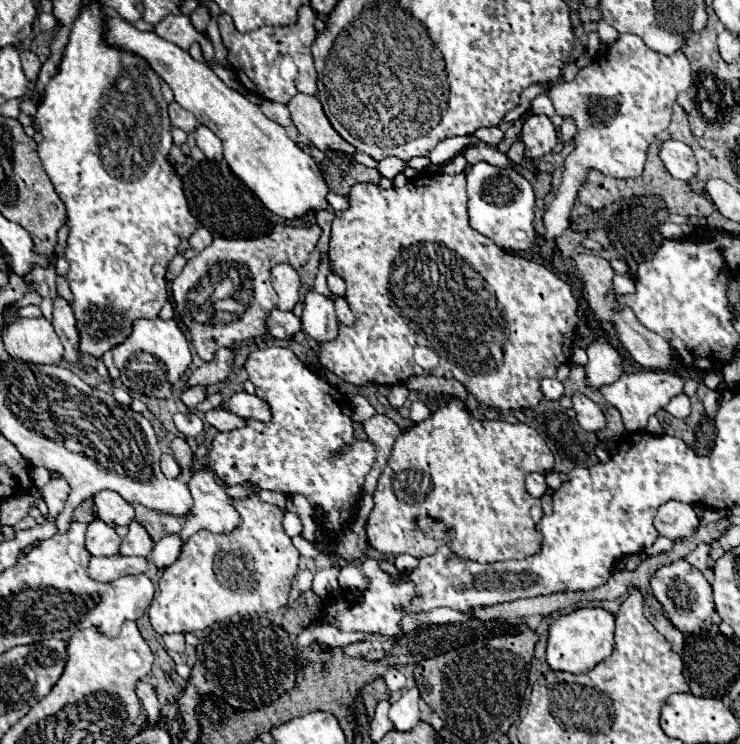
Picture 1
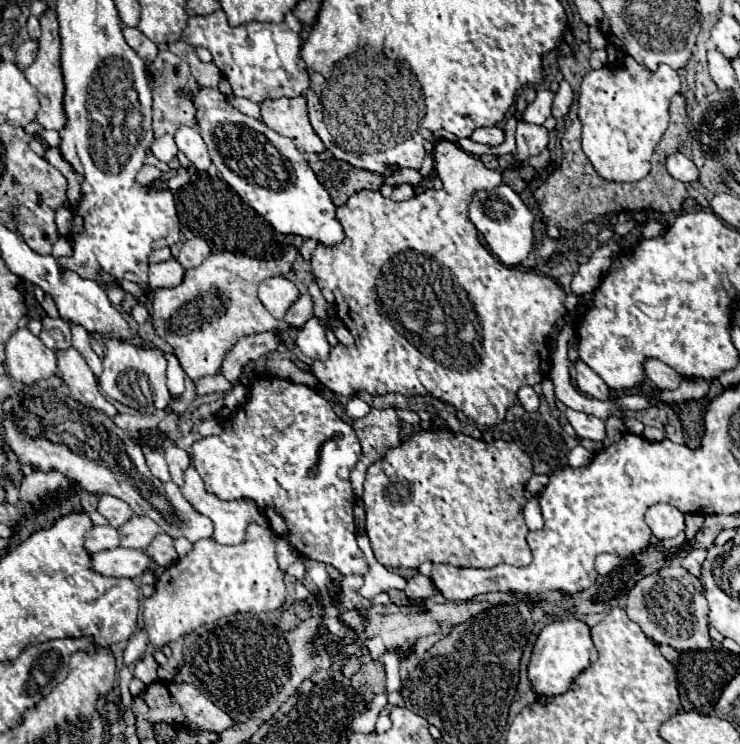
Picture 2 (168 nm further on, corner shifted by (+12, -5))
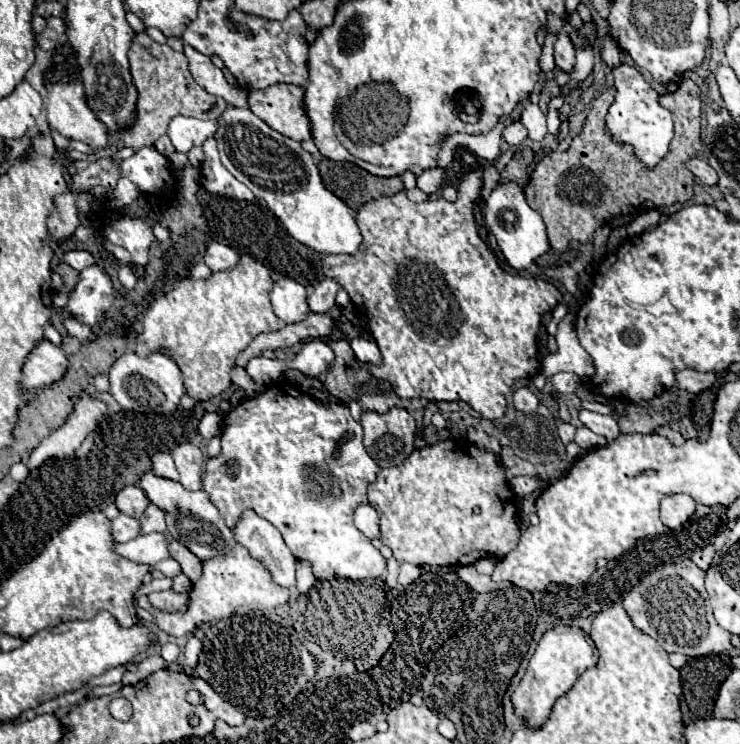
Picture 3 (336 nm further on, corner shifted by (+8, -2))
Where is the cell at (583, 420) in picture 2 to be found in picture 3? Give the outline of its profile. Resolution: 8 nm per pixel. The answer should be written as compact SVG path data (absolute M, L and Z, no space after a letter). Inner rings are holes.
M580 410L580 420L586 428L590 428L594 434L604 436L606 440L614 440L614 438L620 436L618 422L612 416L596 414L596 412L590 412L590 410Z

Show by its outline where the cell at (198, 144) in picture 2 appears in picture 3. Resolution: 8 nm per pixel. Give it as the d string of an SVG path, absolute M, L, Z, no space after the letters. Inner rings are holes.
M174 116L168 124L168 138L178 152L188 152L192 146L202 146L202 142L216 134L218 120L198 120L190 116Z

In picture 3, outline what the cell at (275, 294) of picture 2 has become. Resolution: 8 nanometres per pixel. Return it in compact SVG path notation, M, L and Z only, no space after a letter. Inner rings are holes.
M280 278L274 284L270 296L276 316L286 324L300 322L310 314L306 302L306 288L292 278Z

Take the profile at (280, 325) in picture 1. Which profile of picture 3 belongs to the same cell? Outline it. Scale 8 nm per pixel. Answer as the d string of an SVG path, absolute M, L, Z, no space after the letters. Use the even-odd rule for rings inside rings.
M332 278L322 280L310 294L308 294L308 306L312 312L328 312L336 306L336 294L340 292L340 284Z

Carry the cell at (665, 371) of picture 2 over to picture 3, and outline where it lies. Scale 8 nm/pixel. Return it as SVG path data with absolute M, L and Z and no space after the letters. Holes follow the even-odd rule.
M682 370L676 374L678 380L678 388L684 388L692 394L700 394L704 390L708 390L714 382L716 382L716 374L714 372L696 372L696 370Z

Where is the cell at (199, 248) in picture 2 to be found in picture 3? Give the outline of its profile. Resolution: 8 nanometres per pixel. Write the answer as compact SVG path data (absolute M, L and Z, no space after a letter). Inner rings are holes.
M212 242L212 244L206 248L206 254L204 254L202 260L210 266L212 272L222 272L222 270L234 268L234 266L240 262L240 254L234 252L230 246Z

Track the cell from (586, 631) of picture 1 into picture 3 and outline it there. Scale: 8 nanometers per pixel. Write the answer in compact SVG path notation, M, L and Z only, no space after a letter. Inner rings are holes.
M556 626L548 632L544 632L542 638L538 640L536 652L530 658L524 678L520 680L520 684L516 686L516 690L510 696L514 714L518 718L522 718L524 724L530 728L544 726L544 722L548 720L548 716L552 712L554 702L574 686L574 682L578 680L578 676L582 672L596 666L596 660L598 660L596 646L592 644L590 636L584 634L580 628Z

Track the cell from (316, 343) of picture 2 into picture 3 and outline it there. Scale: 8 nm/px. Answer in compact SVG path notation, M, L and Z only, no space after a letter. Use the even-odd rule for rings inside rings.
M324 340L306 342L304 348L296 354L294 360L288 360L286 368L300 370L306 376L316 378L320 372L328 370L334 364L334 352Z

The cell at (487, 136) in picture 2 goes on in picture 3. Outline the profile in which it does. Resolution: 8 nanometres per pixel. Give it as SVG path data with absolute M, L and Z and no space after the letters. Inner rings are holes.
M514 122L502 130L502 136L510 146L520 146L528 138L528 130L524 128L522 122Z

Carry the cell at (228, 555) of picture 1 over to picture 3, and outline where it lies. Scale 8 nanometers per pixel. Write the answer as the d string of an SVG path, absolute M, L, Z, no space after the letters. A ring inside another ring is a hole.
M236 544L236 548L232 548L232 552L228 556L216 556L216 558L204 562L204 574L192 586L192 592L190 592L188 612L184 612L184 614L158 612L142 596L138 598L138 604L142 608L146 608L148 612L152 612L156 624L164 632L168 632L172 636L184 636L184 634L192 632L192 628L196 624L210 624L210 622L222 620L226 616L232 616L234 612L246 614L250 610L272 610L272 608L286 604L288 598L290 598L290 592L280 588L276 582L272 582L270 572L256 558L252 558L244 546Z

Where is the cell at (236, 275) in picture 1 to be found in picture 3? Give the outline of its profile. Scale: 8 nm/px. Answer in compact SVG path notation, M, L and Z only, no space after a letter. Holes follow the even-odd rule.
M242 256L240 264L228 272L214 272L208 280L182 280L146 310L134 352L138 356L152 352L170 354L184 374L190 396L196 400L218 396L230 388L230 370L236 364L236 356L258 334L286 326L272 310L270 290L270 272L250 256Z

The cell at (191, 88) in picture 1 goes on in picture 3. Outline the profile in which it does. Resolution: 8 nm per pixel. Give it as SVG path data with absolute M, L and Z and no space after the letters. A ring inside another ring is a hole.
M230 106L220 116L220 128L216 130L216 140L222 164L236 176L236 180L246 184L260 200L264 200L270 206L270 210L282 220L284 228L294 240L322 254L354 254L360 248L362 234L354 220L354 212L340 198L336 198L332 192L324 188L318 176L318 168L312 162L312 156L306 150L302 150L300 142L278 134L258 116L254 116L248 108L236 108L236 106Z

